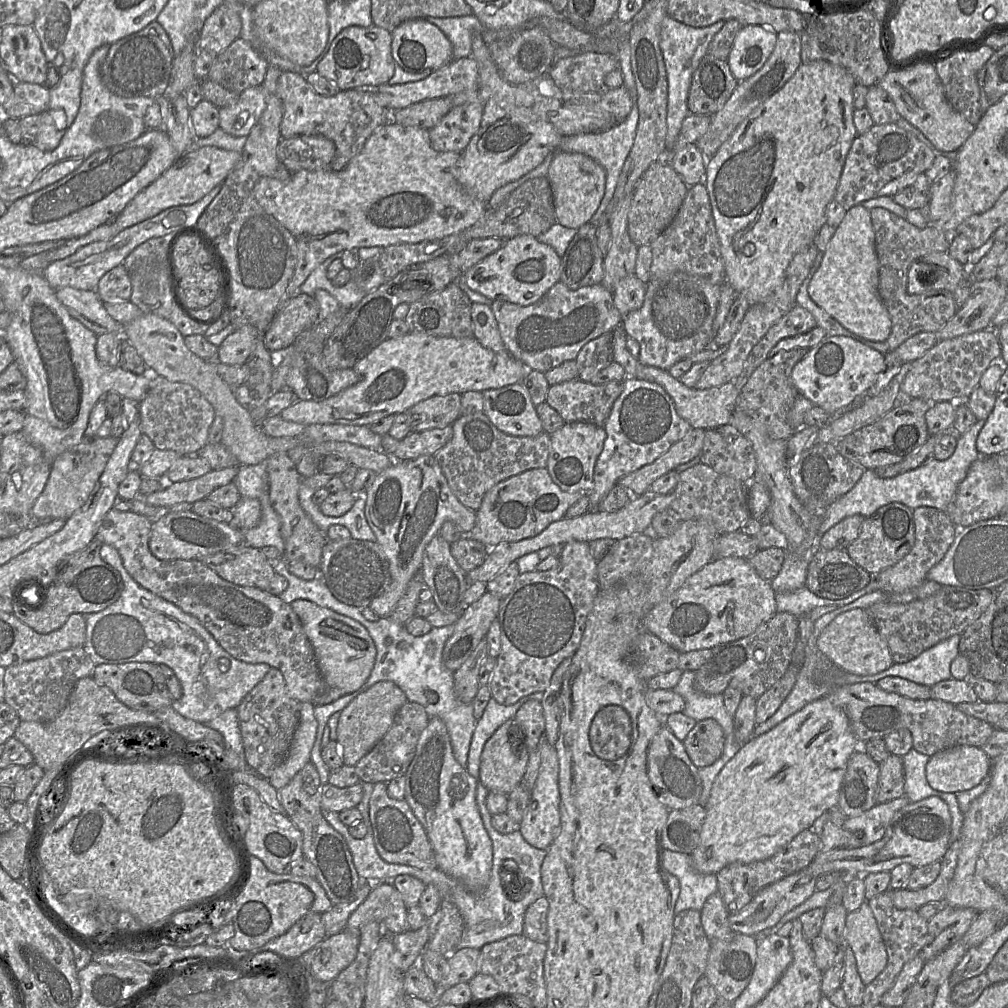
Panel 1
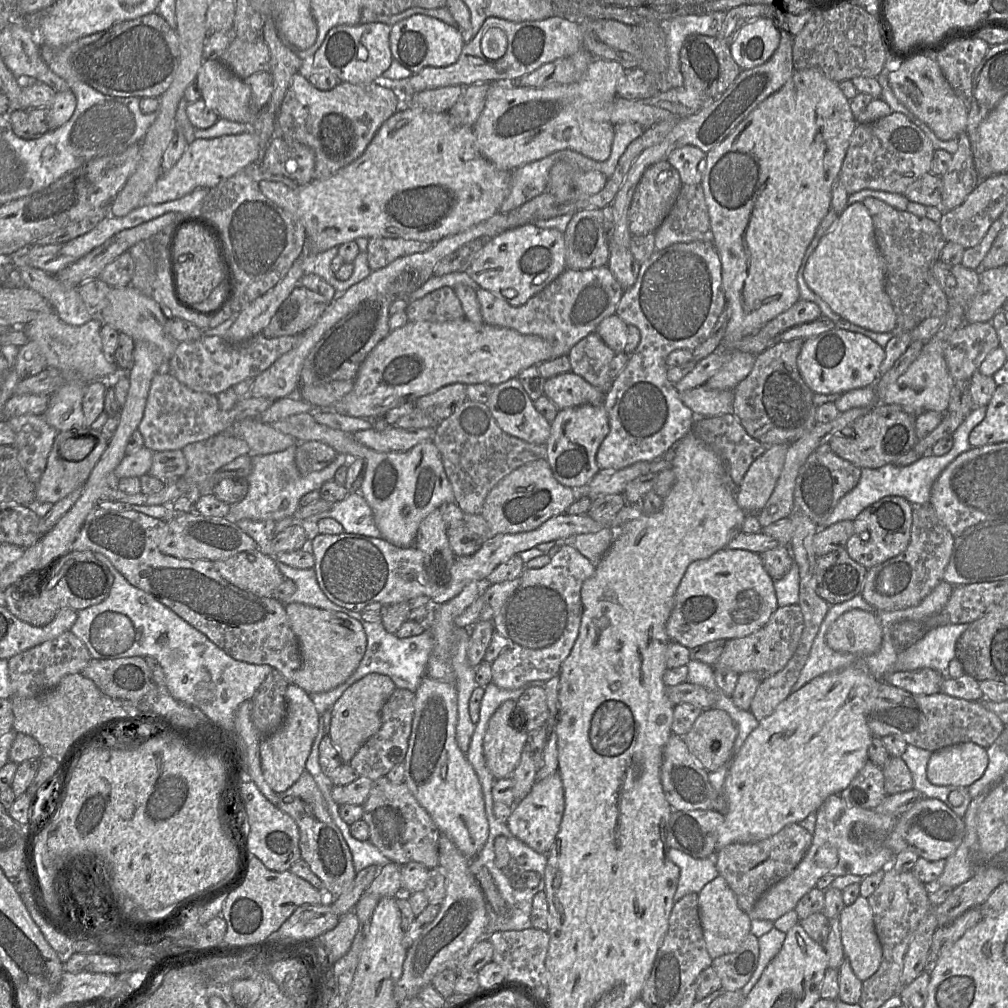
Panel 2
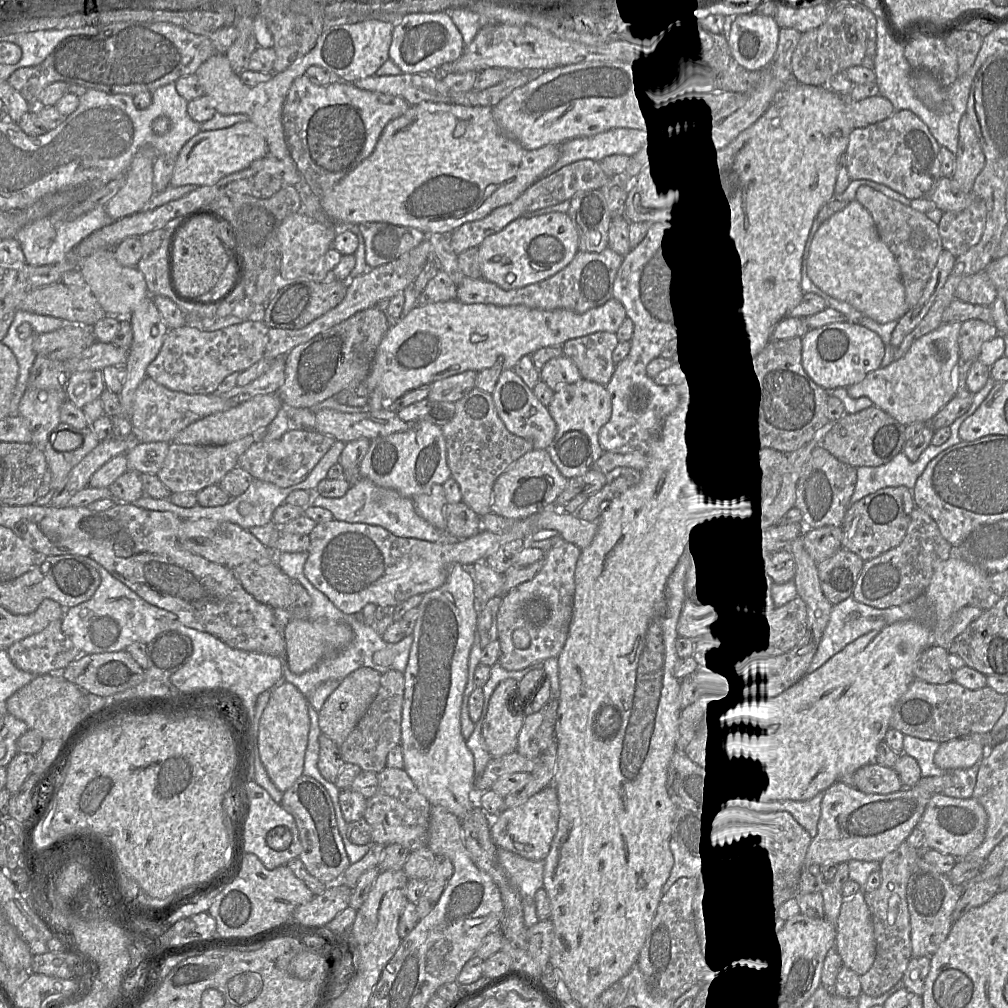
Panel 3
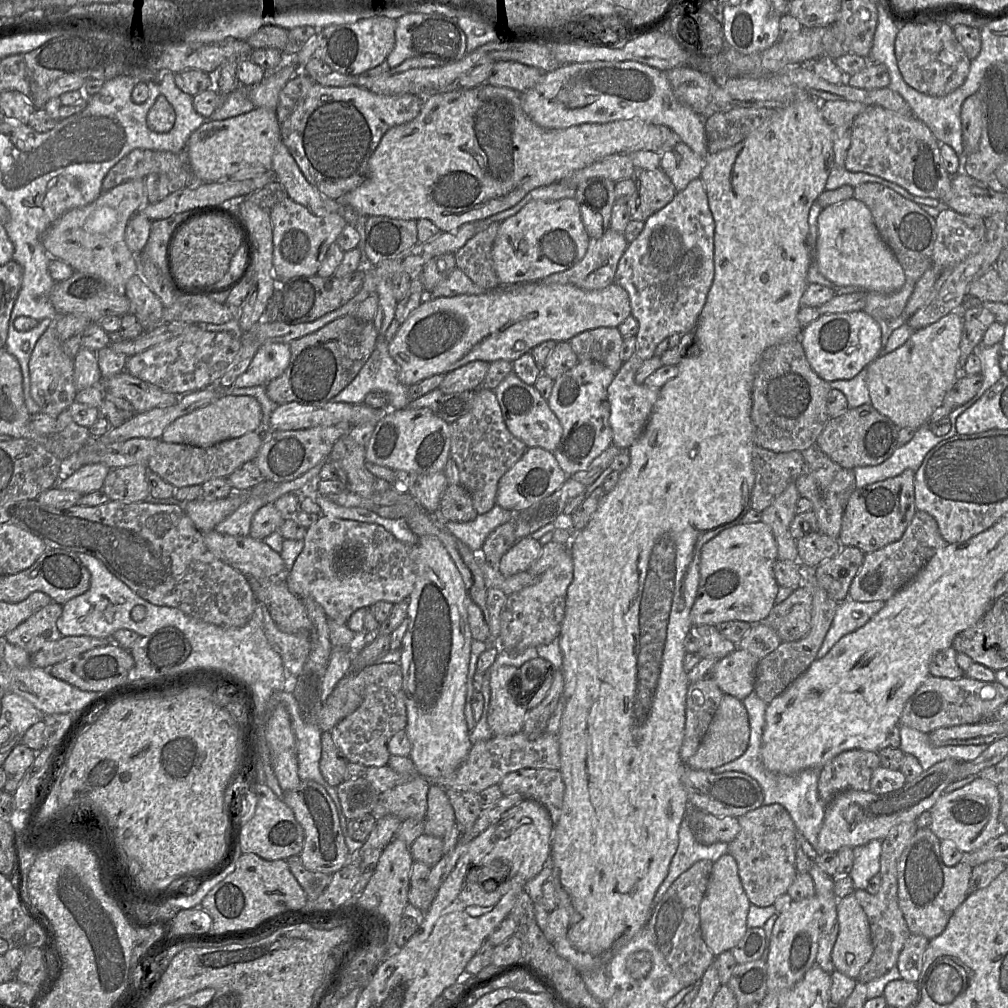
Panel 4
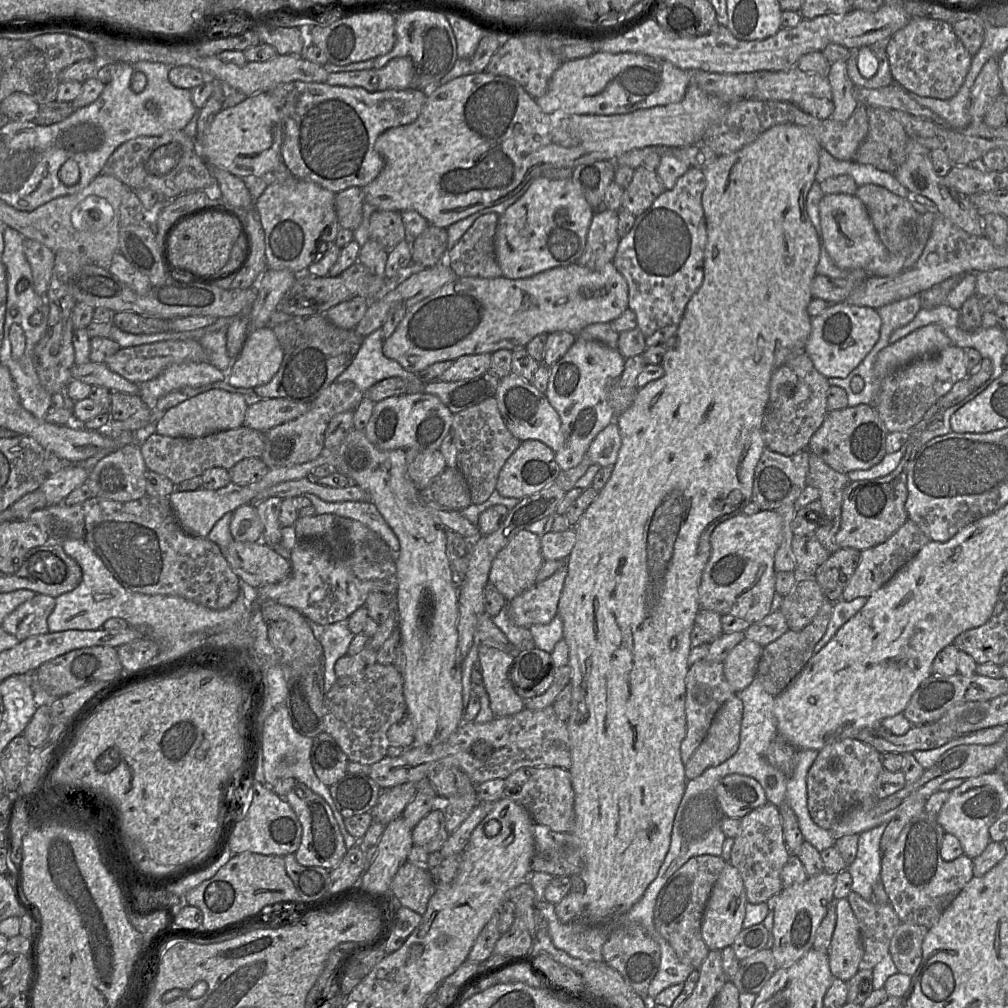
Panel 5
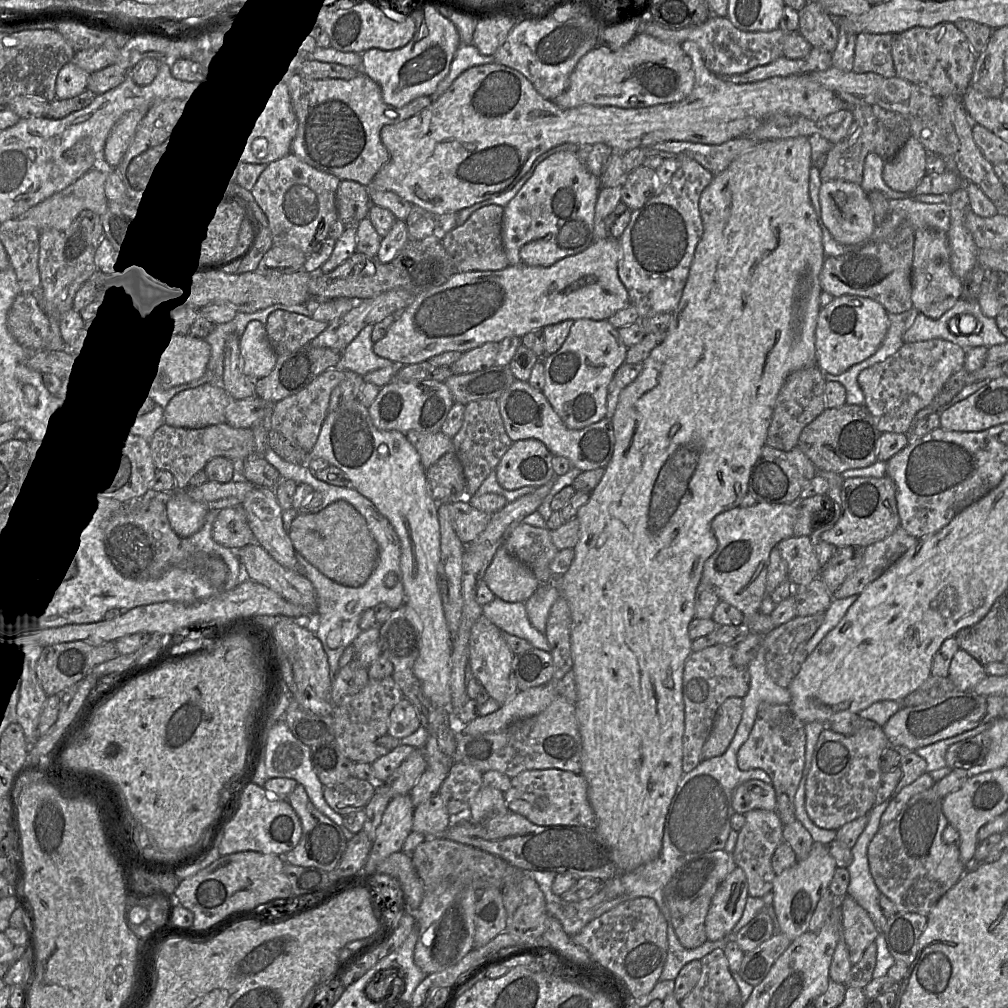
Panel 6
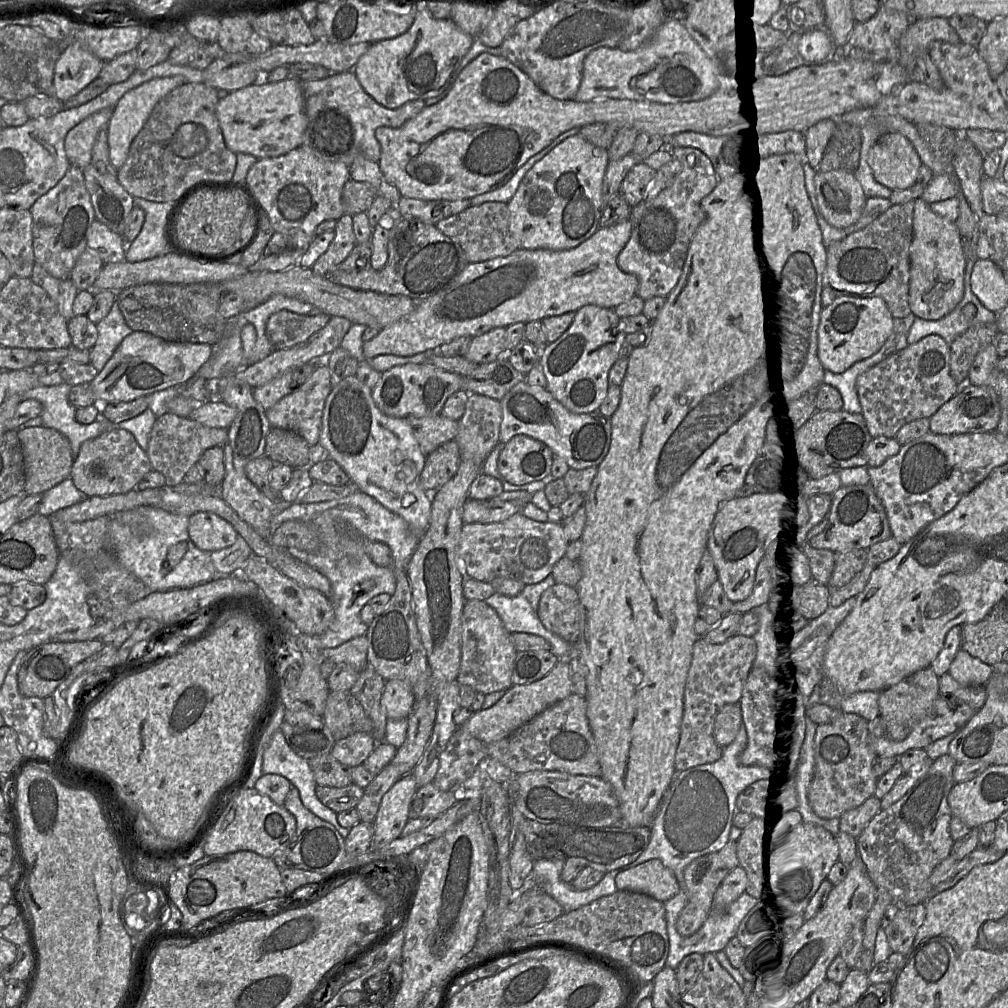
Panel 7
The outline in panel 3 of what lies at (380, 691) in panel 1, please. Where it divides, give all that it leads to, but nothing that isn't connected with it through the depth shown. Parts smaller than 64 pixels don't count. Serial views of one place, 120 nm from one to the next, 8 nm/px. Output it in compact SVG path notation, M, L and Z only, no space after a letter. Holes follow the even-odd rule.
M361 667L341 680L340 685L326 699L318 712L320 731L338 746L342 744L375 698L380 678L381 674L378 671Z

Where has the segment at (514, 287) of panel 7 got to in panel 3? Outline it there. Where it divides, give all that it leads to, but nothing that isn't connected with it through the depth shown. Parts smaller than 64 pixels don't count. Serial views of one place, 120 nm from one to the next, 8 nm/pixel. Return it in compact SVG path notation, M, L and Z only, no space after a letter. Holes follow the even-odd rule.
M614 297L602 306L576 313L567 309L541 310L525 305L463 304L457 300L414 307L406 317L392 321L388 332L376 349L369 371L370 387L378 387L386 402L394 401L422 385L460 374L467 370L479 372L498 365L512 369L525 355L549 347L562 346L566 341L596 332L616 333L626 319L624 306Z

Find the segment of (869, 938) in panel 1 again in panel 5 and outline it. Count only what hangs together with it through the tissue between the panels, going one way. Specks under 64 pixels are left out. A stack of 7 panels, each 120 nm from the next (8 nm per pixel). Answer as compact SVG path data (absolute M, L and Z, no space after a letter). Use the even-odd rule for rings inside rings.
M847 899L836 901L836 926L828 951L834 976L848 982L859 970L864 955L858 920Z

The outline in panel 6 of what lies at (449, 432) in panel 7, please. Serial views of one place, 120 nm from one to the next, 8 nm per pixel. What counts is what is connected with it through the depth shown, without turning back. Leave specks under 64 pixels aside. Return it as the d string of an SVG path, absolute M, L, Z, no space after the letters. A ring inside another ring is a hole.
M410 430L405 435L417 450L424 469L438 461L445 453L453 451L452 439L442 431L423 433Z

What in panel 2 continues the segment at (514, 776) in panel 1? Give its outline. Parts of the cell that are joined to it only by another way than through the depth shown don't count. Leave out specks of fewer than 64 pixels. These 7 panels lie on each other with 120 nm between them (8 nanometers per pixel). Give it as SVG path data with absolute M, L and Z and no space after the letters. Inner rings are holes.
M510 699L503 702L489 719L484 734L483 754L495 780L511 777L529 741L525 725L519 723L520 728L512 728L513 720L519 721L514 718L516 704Z

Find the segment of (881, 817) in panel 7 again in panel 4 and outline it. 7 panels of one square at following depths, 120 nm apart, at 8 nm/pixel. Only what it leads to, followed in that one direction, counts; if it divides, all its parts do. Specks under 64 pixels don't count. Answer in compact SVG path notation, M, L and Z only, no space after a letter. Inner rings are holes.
M929 827L918 828L903 851L897 863L898 902L911 934L921 935L928 940L940 935L958 906L968 896L972 867L959 862L955 866L946 866L941 856L941 840Z

